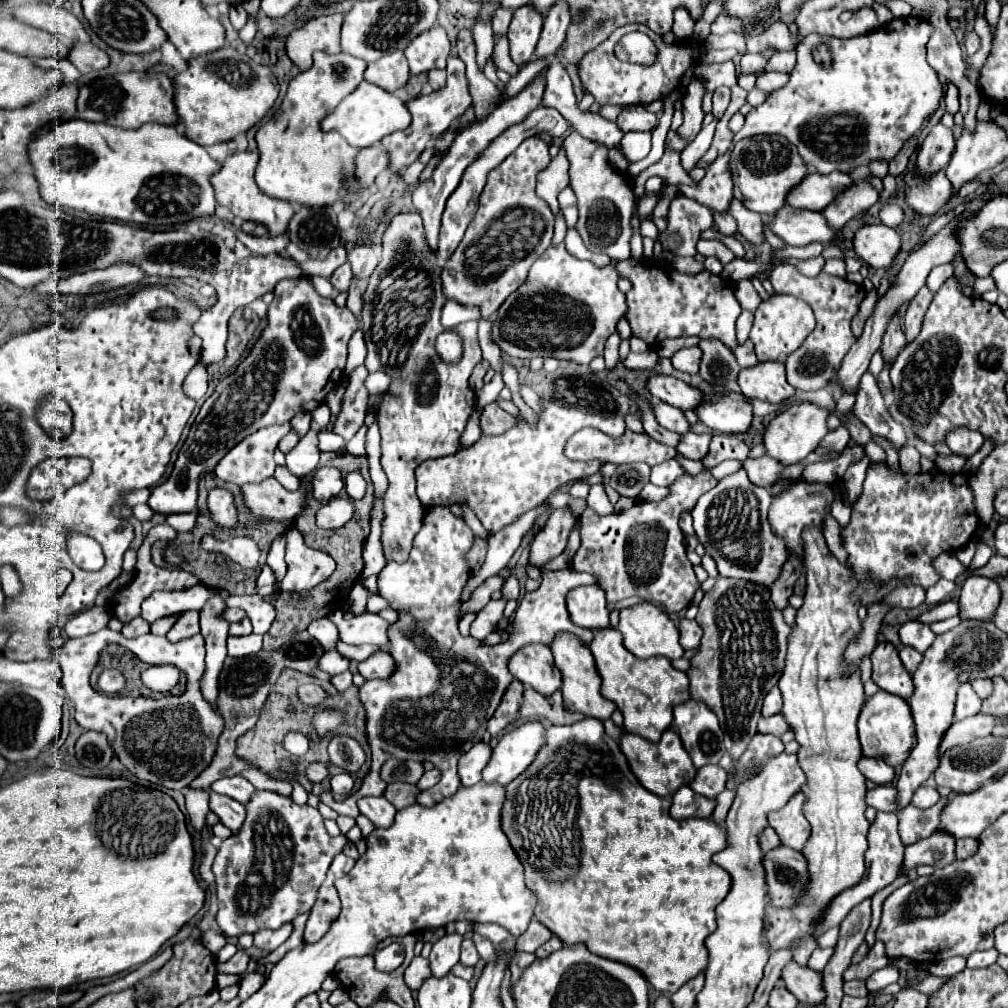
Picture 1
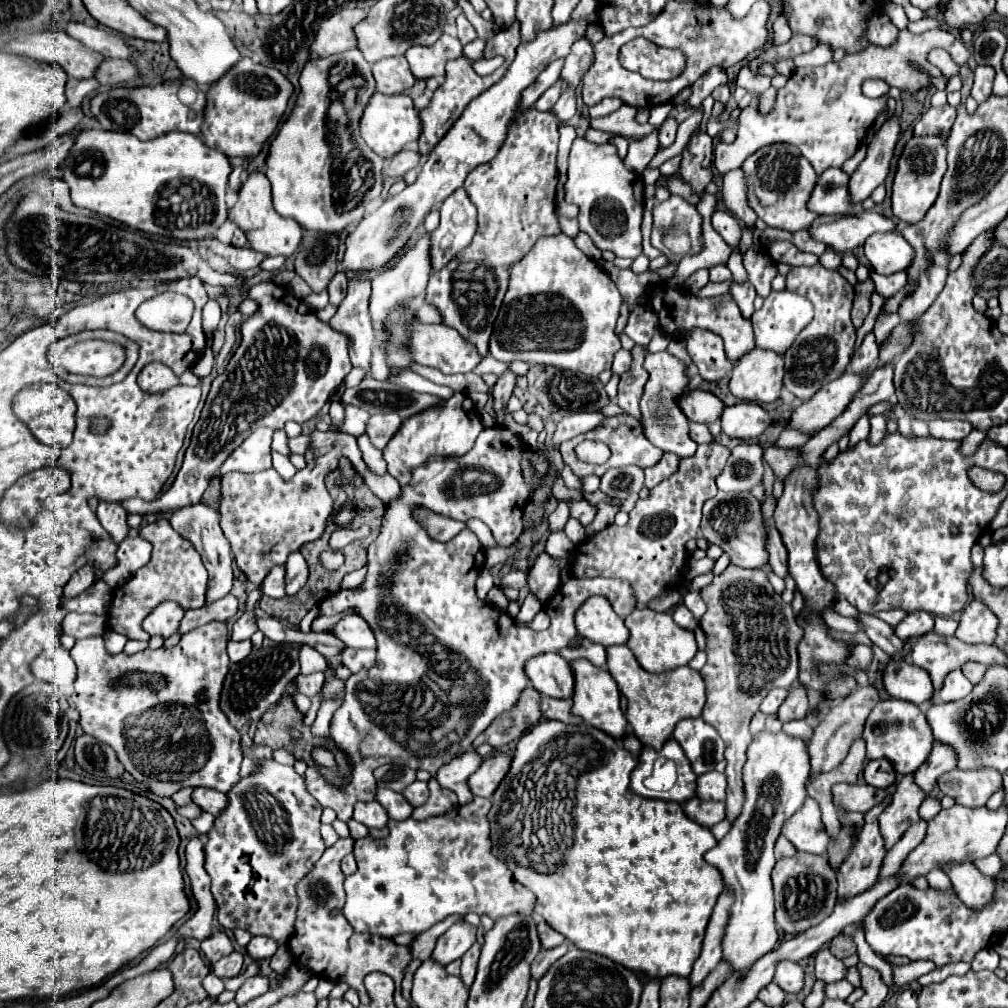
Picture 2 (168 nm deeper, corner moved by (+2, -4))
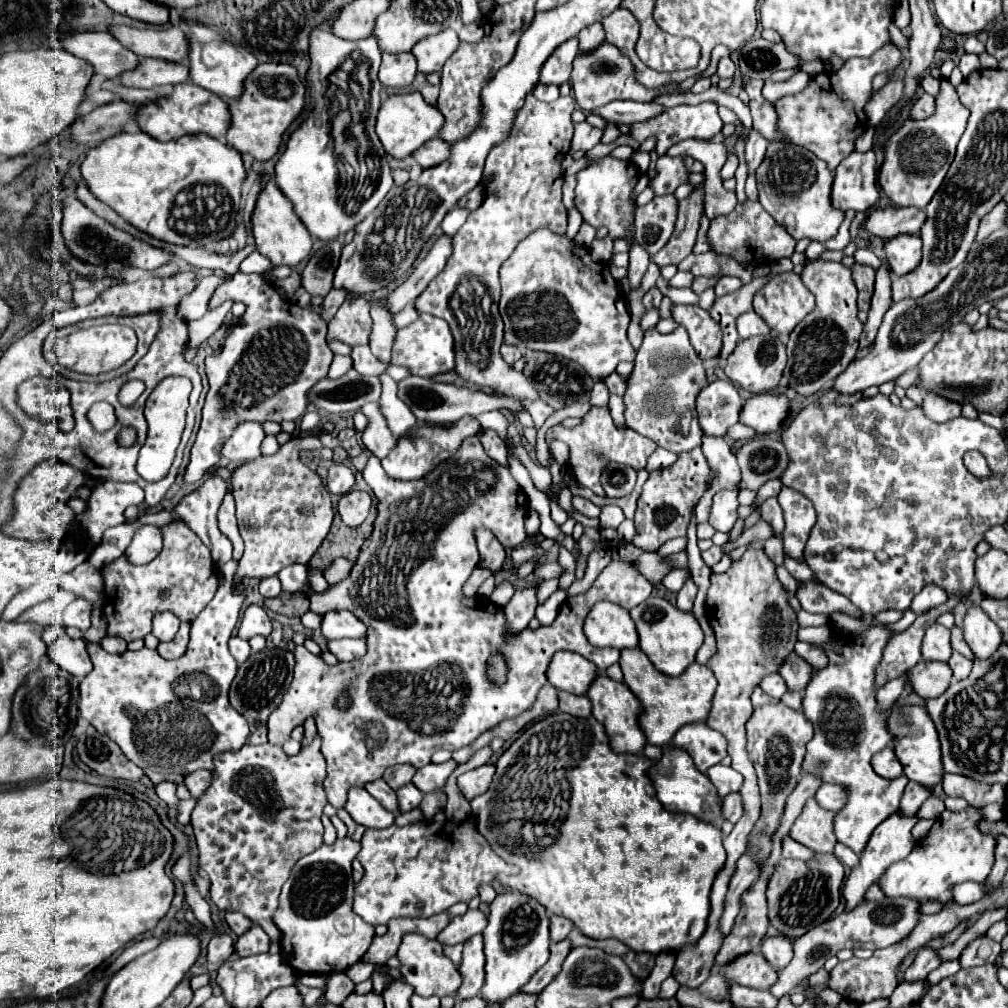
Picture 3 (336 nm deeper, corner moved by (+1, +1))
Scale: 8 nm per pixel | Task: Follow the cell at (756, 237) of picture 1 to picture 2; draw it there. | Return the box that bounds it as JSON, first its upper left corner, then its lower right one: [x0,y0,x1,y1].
[722,167,756,227]

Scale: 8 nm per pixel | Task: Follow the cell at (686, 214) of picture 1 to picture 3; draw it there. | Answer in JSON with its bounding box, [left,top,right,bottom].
[635,196,677,256]

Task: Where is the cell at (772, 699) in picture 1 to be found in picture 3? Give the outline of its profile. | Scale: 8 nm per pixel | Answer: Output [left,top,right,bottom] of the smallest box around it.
[761,674,787,700]

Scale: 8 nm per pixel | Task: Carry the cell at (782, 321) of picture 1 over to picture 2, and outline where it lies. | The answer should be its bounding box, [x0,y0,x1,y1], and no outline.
[752,289,812,353]

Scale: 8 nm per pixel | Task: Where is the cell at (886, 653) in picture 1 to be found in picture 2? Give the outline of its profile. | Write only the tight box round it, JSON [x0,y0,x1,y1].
[884,665,934,705]

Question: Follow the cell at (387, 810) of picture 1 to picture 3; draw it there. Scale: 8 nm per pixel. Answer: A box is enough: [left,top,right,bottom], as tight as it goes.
[345,788,395,828]

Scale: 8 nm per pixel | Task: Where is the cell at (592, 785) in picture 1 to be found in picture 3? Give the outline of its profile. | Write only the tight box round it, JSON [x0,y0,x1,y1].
[471,712,725,954]

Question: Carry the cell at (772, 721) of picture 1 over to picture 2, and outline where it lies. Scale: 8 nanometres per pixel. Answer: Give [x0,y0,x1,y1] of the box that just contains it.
[778,685,810,721]

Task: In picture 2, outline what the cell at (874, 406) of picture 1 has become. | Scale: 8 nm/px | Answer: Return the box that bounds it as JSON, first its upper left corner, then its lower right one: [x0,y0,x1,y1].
[848,331,878,373]

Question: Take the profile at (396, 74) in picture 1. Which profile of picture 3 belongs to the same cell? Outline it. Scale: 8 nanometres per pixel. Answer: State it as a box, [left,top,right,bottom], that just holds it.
[379,52,417,88]

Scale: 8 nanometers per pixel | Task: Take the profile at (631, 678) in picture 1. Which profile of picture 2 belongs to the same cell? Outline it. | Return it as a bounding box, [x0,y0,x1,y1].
[608,645,706,751]

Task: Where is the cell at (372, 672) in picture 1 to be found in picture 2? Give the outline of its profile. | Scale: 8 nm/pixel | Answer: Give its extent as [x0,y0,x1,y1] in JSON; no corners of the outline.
[342,649,376,673]

